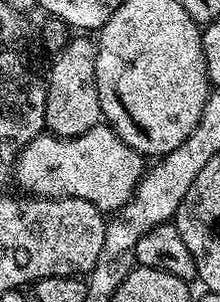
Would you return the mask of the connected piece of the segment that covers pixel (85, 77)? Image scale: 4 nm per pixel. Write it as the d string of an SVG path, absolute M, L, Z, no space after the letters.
M87 34L69 38L68 44L55 52L52 68L47 68L48 96L46 97L45 128L54 135L74 135L101 126L96 84L96 44Z

